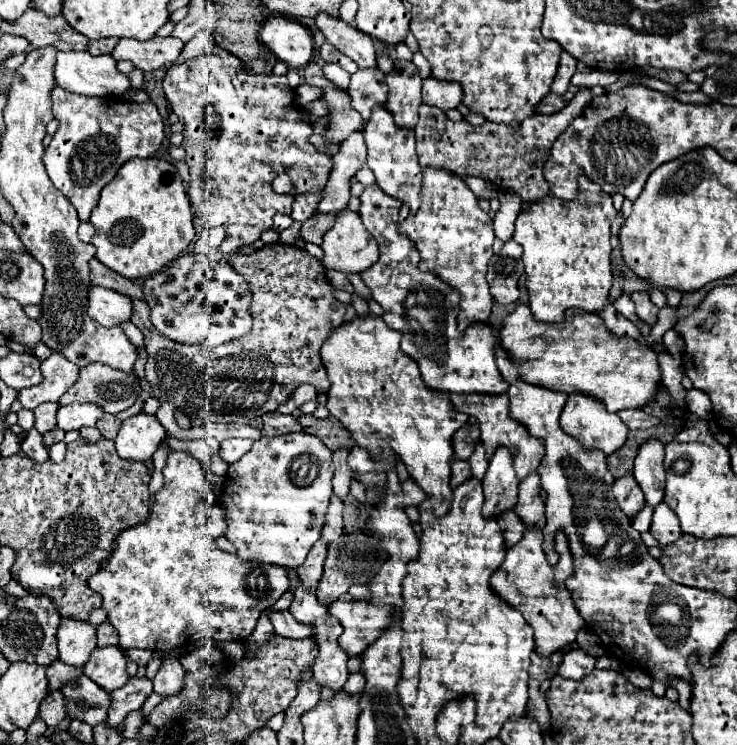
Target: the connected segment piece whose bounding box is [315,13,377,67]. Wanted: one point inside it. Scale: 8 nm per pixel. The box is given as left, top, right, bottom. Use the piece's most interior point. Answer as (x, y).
(355, 44)

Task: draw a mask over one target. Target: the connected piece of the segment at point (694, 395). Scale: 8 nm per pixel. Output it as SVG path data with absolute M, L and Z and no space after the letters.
M689 389L687 393L687 403L689 403L689 411L703 417L703 419L709 419L711 415L711 401L709 401L709 395L701 389Z

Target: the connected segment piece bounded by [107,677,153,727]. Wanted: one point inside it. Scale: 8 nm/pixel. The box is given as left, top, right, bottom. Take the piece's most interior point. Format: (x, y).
(129, 698)

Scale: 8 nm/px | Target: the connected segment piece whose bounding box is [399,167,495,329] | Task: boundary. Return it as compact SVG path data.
M425 167L423 169L423 189L421 189L421 207L417 213L411 213L409 207L401 207L399 225L421 253L421 271L433 271L447 283L451 283L459 295L459 327L467 327L475 321L489 319L493 297L485 281L489 259L493 257L493 219L479 207L477 195L467 187L467 183L445 171L445 167Z

